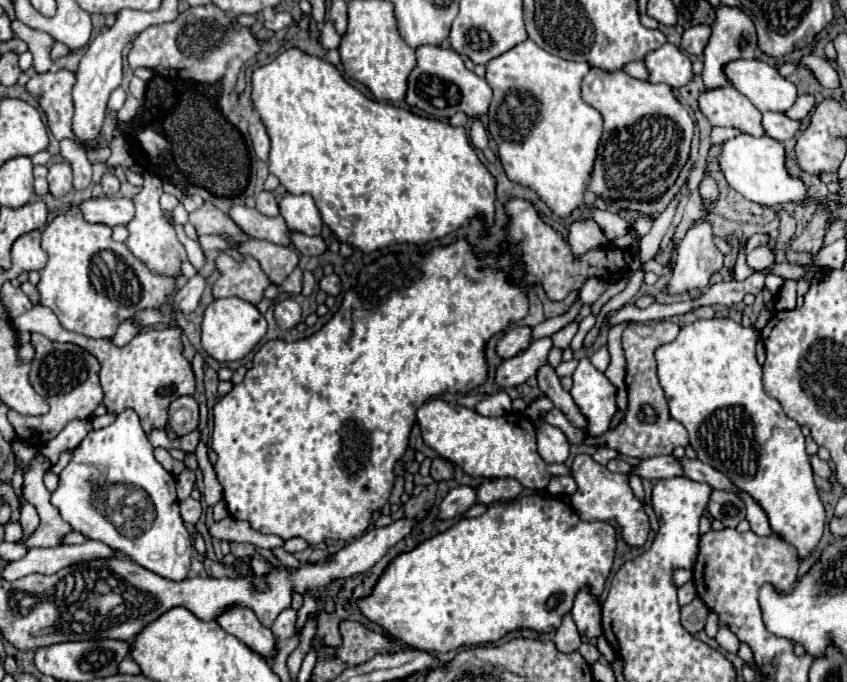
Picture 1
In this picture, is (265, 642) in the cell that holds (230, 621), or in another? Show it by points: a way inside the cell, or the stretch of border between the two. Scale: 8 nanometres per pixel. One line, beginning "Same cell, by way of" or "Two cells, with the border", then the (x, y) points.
Same cell, by way of (246, 633)

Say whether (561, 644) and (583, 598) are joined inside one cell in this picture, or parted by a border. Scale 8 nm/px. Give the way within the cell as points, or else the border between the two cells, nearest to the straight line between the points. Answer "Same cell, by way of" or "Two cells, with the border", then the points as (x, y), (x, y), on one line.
Two cells, with the border (571, 613), (573, 623), (576, 624), (577, 631), (580, 633), (580, 636), (583, 637), (584, 640)

